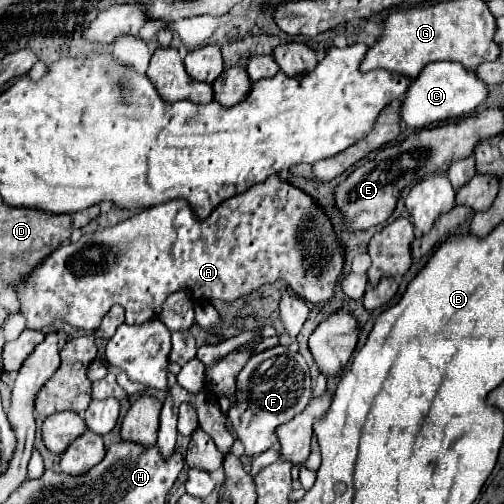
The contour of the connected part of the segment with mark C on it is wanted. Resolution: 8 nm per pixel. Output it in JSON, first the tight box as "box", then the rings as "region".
{"box":[401,61,489,129],"region":[[[441,61],[441,63],[429,63],[419,77],[411,83],[403,107],[401,117],[403,121],[413,129],[423,129],[427,125],[447,121],[447,119],[461,119],[475,111],[489,95],[489,87],[473,73],[467,71],[461,63],[453,61]]]}

